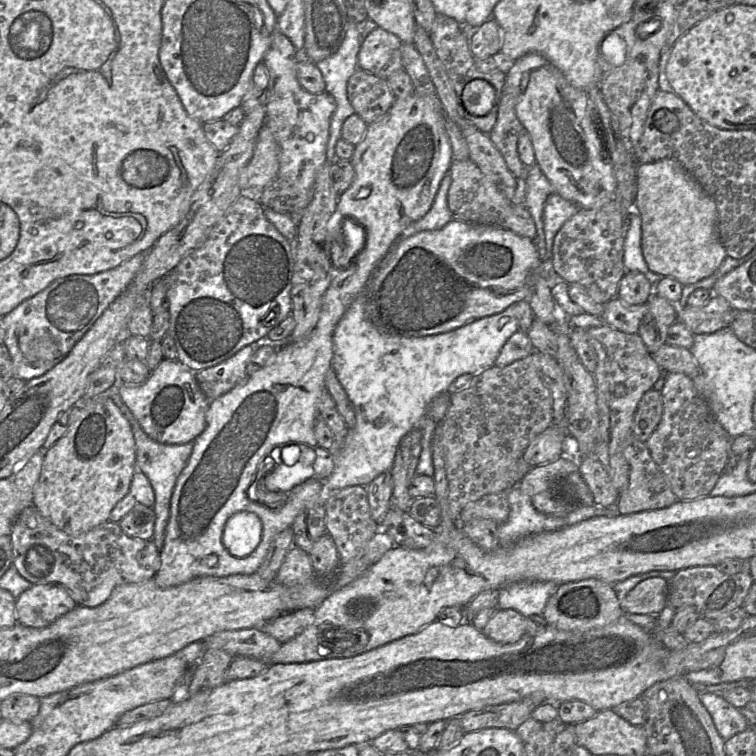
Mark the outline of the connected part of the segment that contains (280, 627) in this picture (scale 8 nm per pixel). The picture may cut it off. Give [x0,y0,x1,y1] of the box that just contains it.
[261,608,316,644]

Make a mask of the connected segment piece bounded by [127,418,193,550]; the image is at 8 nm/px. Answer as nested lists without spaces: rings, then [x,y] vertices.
[[[127,418],[127,420],[131,425],[136,445],[136,471],[140,471],[146,475],[155,493],[155,505],[153,509],[156,521],[152,542],[161,550],[164,544],[166,527],[170,516],[171,497],[177,480],[191,456],[193,443],[178,445],[158,443],[147,436],[137,423],[137,420],[130,420],[129,418]]]

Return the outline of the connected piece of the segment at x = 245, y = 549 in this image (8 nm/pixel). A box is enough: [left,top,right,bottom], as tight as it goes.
[222,512,262,558]

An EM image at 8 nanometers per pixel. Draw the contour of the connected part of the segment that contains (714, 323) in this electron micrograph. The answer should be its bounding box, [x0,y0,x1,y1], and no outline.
[676,295,735,335]

